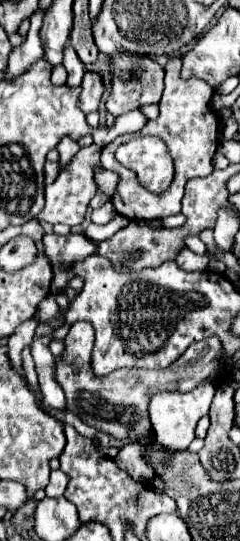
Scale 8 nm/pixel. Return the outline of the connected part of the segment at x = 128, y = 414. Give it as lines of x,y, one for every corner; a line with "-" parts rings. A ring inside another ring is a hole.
75,321
65,337
65,355
57,357
57,381
65,391
67,405
77,413
83,423
101,429
117,439
123,437
143,437
151,431
149,421
149,401
151,395
159,391
179,391
182,393
195,389
197,385
213,379
219,373
221,363
221,341
209,337
189,345
189,349
165,369
117,369
105,377
97,377
91,371
91,349
93,349
93,327
89,321

